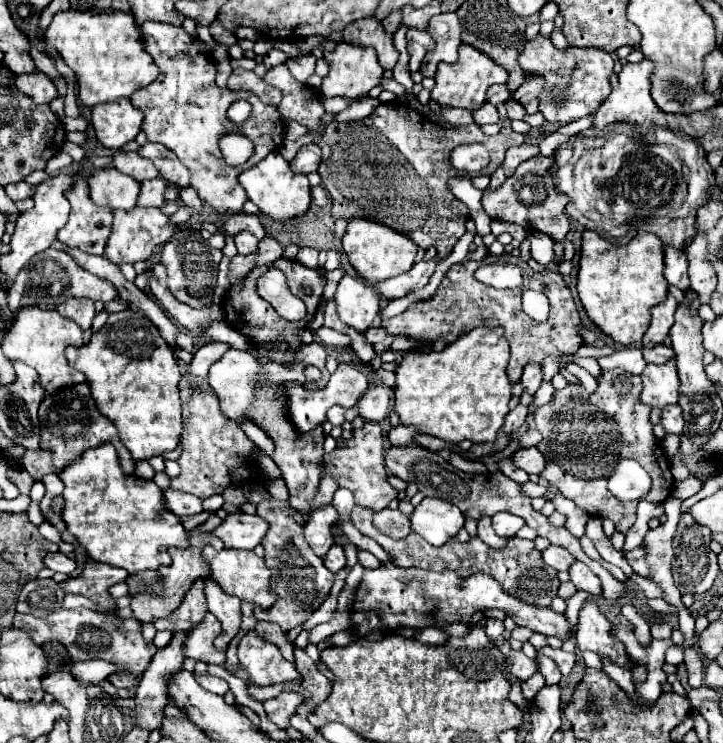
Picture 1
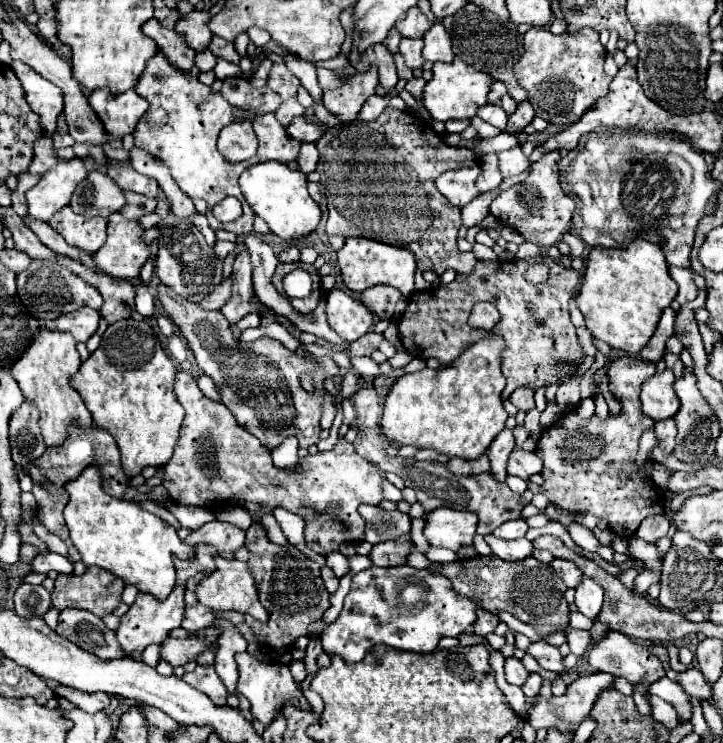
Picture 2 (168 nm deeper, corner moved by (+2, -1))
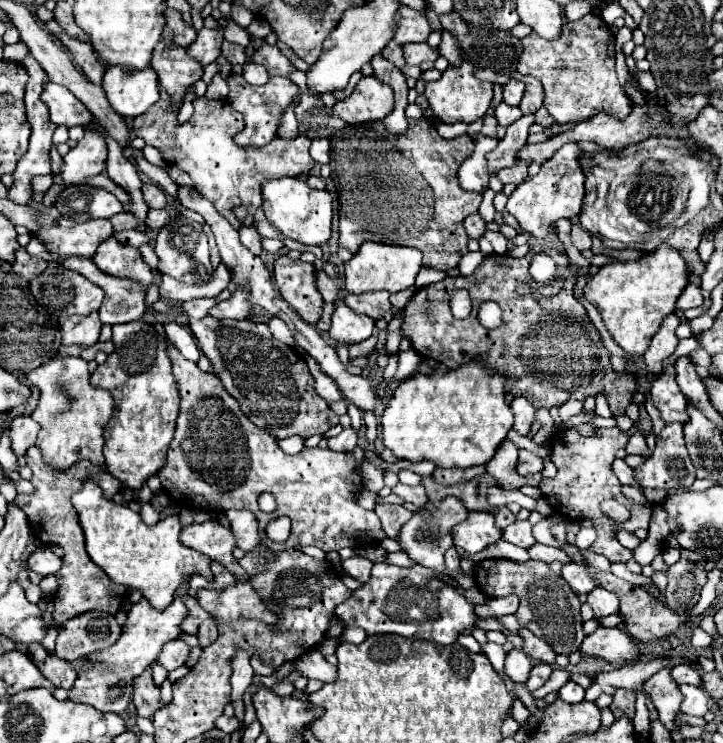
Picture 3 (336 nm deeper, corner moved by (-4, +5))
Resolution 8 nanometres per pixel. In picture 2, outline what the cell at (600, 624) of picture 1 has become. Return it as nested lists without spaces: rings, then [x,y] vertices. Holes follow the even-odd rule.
[[[608,632],[606,638],[592,646],[588,652],[588,660],[592,668],[622,676],[632,686],[642,682],[644,688],[648,688],[648,684],[664,678],[662,662],[656,656],[638,646],[628,636],[616,632]]]

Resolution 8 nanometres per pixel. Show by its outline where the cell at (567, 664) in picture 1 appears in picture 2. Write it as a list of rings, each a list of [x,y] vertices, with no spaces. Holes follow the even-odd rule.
[[[538,640],[538,642],[532,642],[526,650],[544,670],[554,670],[558,674],[564,672],[564,664],[562,664],[562,656],[558,652],[556,646],[550,646],[548,642],[544,640]]]

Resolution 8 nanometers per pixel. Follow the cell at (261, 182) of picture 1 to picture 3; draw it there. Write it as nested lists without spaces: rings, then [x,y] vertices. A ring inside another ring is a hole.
[[[298,176],[270,178],[262,184],[262,210],[270,224],[284,236],[302,244],[324,244],[332,228],[332,196],[326,190],[314,190]]]

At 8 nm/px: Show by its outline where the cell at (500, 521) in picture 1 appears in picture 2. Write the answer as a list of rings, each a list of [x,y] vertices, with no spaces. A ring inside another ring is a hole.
[[[518,518],[518,520],[510,520],[510,522],[504,522],[502,526],[498,526],[492,534],[496,538],[502,538],[502,540],[516,540],[516,538],[522,538],[528,530],[528,524]]]

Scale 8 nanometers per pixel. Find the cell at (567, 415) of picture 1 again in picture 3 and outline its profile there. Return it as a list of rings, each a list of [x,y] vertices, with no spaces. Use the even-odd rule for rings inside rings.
[[[640,404],[640,418],[638,424],[634,428],[630,428],[628,432],[622,432],[618,426],[614,428],[598,428],[594,436],[582,436],[578,430],[574,428],[560,428],[550,436],[550,460],[554,462],[554,466],[558,468],[558,474],[554,478],[542,478],[540,482],[540,490],[546,496],[546,500],[550,502],[550,506],[558,512],[562,512],[562,516],[570,518],[570,520],[584,520],[584,518],[592,518],[596,522],[597,539],[592,544],[593,553],[600,554],[608,558],[610,562],[628,562],[632,558],[632,551],[624,548],[614,532],[616,530],[628,530],[628,532],[636,532],[638,528],[648,528],[650,516],[652,516],[652,508],[646,508],[640,502],[634,502],[630,498],[626,498],[620,492],[620,482],[612,472],[612,462],[614,462],[614,452],[624,448],[624,444],[628,442],[628,438],[634,432],[644,432],[644,436],[648,436],[652,428],[652,418],[646,414],[644,404]],[[604,500],[618,500],[620,504],[624,504],[630,510],[630,518],[622,524],[616,522],[612,518],[608,518],[606,514],[602,514],[600,504]]]

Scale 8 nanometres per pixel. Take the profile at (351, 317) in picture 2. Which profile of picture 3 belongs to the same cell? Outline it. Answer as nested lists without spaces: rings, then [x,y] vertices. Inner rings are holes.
[[[344,300],[334,302],[332,312],[332,326],[330,326],[330,338],[334,342],[346,342],[356,344],[374,334],[376,322],[364,314],[356,314],[352,308],[344,304]]]

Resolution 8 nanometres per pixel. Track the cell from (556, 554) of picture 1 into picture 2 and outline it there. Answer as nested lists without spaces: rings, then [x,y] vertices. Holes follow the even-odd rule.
[[[554,560],[552,562],[552,568],[554,568],[554,572],[564,580],[564,584],[568,586],[568,588],[576,588],[576,584],[580,584],[580,580],[582,580],[582,572],[576,568],[576,564],[574,562],[568,562],[568,560]]]

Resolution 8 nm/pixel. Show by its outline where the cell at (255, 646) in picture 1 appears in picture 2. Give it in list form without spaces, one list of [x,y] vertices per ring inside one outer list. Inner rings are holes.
[[[248,652],[236,654],[236,662],[238,662],[238,692],[250,700],[250,712],[256,720],[260,720],[264,726],[272,724],[272,720],[276,718],[278,712],[282,712],[284,704],[292,704],[296,708],[304,708],[310,710],[310,704],[306,702],[304,694],[300,692],[298,684],[294,682],[290,668],[282,666],[278,662],[260,662],[254,656],[250,656]]]

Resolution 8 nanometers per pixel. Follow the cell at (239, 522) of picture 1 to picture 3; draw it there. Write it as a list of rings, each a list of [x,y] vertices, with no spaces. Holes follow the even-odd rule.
[[[208,520],[202,524],[192,524],[186,526],[180,534],[180,542],[184,546],[190,546],[206,556],[210,556],[212,560],[226,564],[226,568],[236,576],[236,578],[246,578],[244,572],[236,572],[242,570],[238,560],[232,556],[232,550],[236,546],[236,538],[234,532],[226,526],[222,526],[216,520]]]

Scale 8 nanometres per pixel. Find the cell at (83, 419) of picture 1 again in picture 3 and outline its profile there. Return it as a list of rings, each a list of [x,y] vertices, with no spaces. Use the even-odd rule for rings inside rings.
[[[32,450],[26,454],[26,462],[34,474],[32,476],[32,484],[36,488],[34,494],[30,494],[30,496],[18,494],[14,502],[18,502],[18,506],[22,506],[22,510],[26,510],[26,514],[30,518],[32,532],[40,542],[60,544],[64,548],[62,568],[56,574],[58,590],[54,594],[54,622],[60,626],[62,622],[66,622],[86,610],[102,610],[108,614],[116,614],[120,610],[120,598],[122,600],[126,598],[126,588],[112,582],[100,566],[90,562],[90,556],[84,550],[82,528],[78,526],[78,514],[70,502],[70,496],[82,488],[84,478],[92,478],[102,488],[106,498],[114,498],[124,488],[124,484],[116,476],[112,476],[106,468],[94,466],[88,460],[80,460],[66,470],[56,470],[56,468],[44,466],[44,464],[36,466],[38,462],[42,462],[38,456],[40,456],[40,452],[32,452]]]

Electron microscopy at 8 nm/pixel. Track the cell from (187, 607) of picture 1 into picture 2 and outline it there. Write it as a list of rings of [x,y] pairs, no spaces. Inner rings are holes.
[[[198,573],[186,582],[186,616],[182,620],[182,628],[186,630],[200,630],[204,626],[214,624],[214,614],[210,612],[210,608],[202,606],[196,600],[196,592],[194,592],[196,584],[204,577],[204,574]]]

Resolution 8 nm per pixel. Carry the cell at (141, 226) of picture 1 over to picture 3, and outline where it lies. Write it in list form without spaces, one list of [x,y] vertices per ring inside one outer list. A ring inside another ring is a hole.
[[[110,236],[106,242],[102,242],[98,252],[94,254],[94,262],[106,274],[126,276],[142,282],[144,286],[152,284],[154,280],[150,266],[142,260],[140,250],[120,244],[116,236]]]

